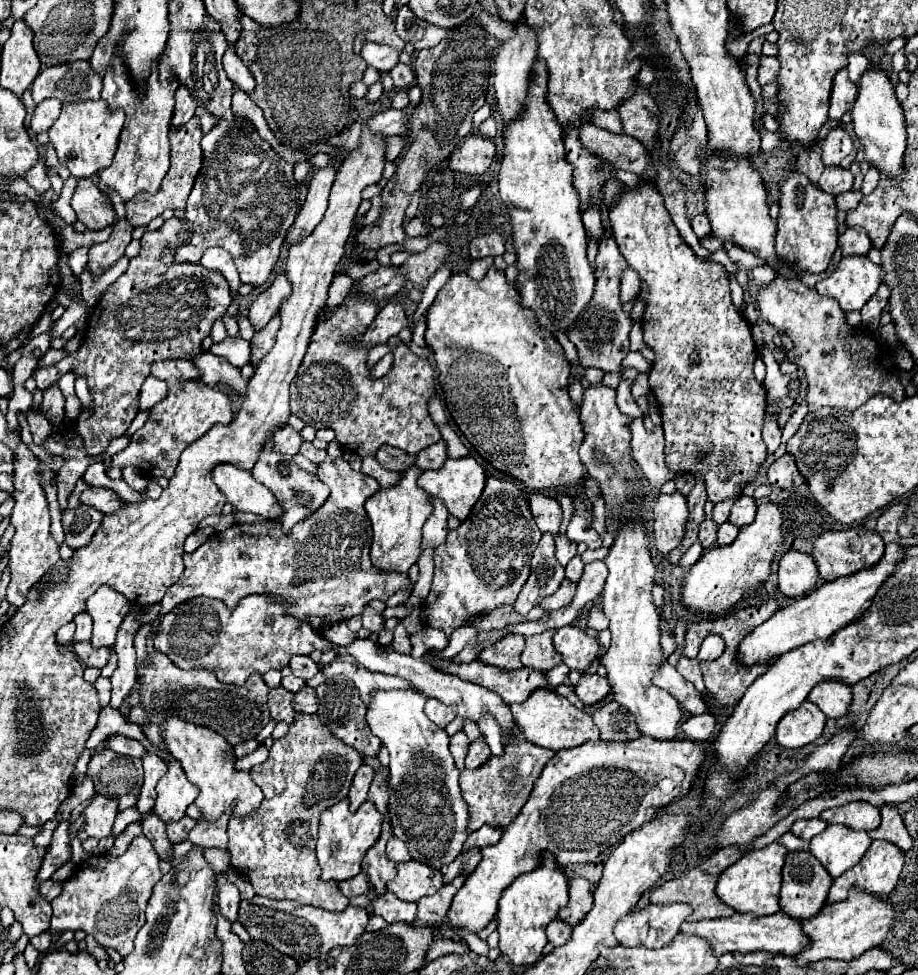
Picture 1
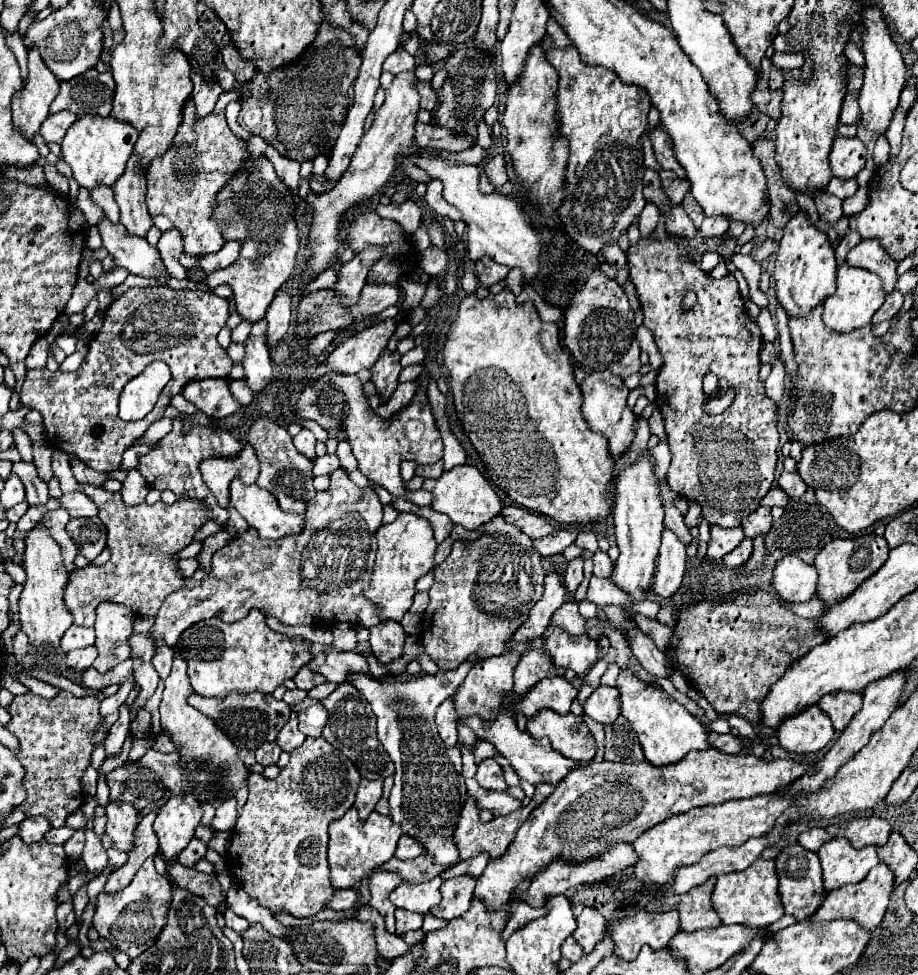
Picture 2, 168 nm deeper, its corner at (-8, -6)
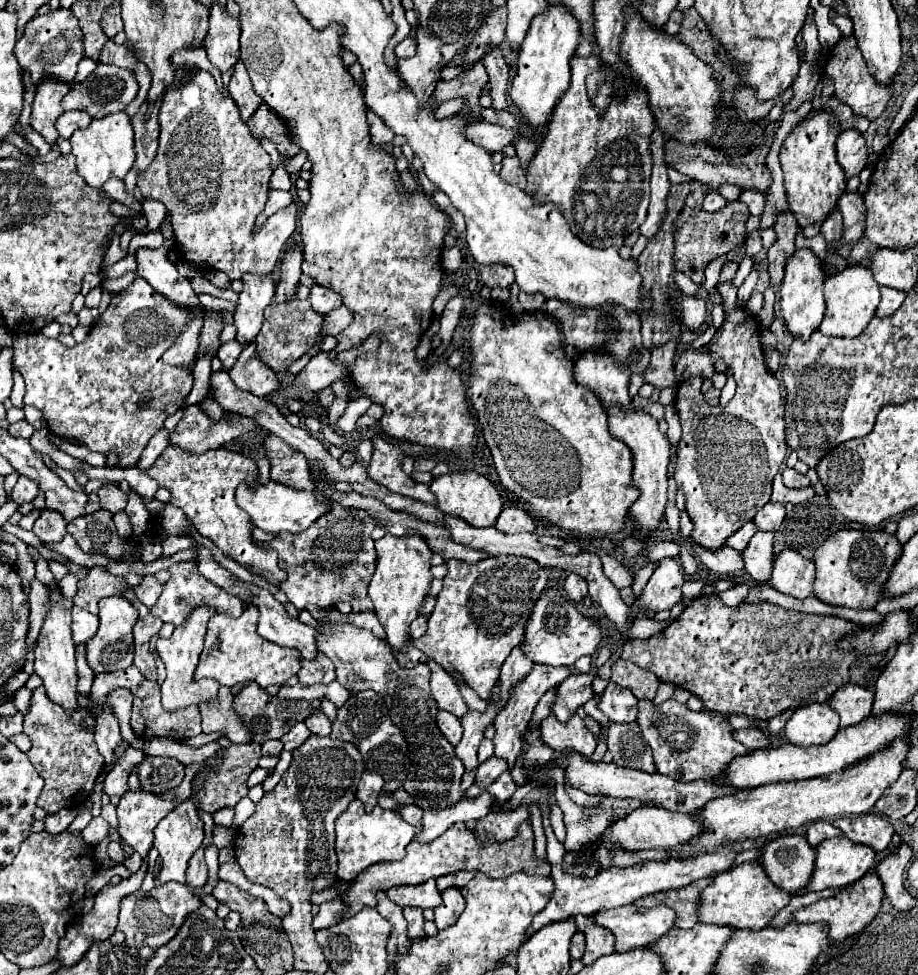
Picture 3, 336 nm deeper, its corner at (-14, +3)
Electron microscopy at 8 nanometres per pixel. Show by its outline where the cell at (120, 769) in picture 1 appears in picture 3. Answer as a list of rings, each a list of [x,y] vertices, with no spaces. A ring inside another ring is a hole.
[[[145,757],[139,765],[133,767],[133,773],[139,775],[139,789],[151,791],[155,795],[177,787],[185,777],[185,767],[171,757]]]

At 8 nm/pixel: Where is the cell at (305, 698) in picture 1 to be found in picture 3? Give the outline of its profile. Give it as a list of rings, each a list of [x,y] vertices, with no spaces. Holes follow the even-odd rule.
[[[317,709],[313,715],[309,715],[307,719],[305,719],[305,725],[311,729],[311,733],[315,733],[315,735],[329,735],[331,733],[331,721],[327,719],[327,715],[321,711],[321,709]]]

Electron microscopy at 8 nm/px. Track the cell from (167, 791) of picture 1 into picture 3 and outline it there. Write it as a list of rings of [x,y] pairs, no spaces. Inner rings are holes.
[[[185,799],[181,803],[177,803],[177,807],[167,813],[159,825],[155,827],[155,841],[153,845],[157,847],[161,859],[163,859],[163,869],[161,869],[161,883],[167,881],[179,881],[185,883],[185,869],[187,869],[187,861],[191,859],[191,853],[195,853],[195,849],[201,845],[203,841],[203,821],[199,819],[197,807],[191,799]]]

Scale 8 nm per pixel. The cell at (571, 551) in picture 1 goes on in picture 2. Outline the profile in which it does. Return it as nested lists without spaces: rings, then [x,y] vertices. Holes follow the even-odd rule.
[[[573,558],[563,574],[563,586],[567,592],[575,592],[577,586],[583,582],[583,558]]]

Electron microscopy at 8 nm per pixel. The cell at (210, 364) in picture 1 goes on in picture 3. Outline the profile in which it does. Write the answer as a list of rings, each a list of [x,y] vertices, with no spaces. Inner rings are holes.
[[[269,433],[263,439],[263,447],[265,447],[265,457],[269,457],[269,463],[271,463],[273,481],[283,483],[291,489],[303,489],[303,491],[315,489],[311,465],[303,453],[299,453],[297,449],[291,449],[275,433]]]

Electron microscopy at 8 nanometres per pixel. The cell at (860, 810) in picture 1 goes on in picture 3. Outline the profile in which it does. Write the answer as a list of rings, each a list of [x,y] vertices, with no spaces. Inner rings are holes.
[[[875,813],[865,815],[853,815],[853,817],[841,817],[833,821],[835,827],[843,831],[845,837],[849,837],[855,843],[863,843],[873,847],[875,851],[883,851],[889,847],[891,837],[895,835],[893,825]]]

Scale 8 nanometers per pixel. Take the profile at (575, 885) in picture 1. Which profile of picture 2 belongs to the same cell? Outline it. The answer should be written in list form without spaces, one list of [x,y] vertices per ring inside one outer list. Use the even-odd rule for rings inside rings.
[[[585,906],[583,912],[577,916],[577,930],[573,932],[573,938],[583,946],[583,954],[589,954],[597,942],[605,936],[605,924],[607,920],[597,908]]]

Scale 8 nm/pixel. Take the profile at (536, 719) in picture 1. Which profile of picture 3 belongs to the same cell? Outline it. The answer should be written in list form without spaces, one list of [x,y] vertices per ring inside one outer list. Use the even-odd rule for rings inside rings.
[[[573,713],[567,723],[561,723],[557,717],[549,715],[539,725],[541,741],[555,751],[573,749],[585,757],[591,757],[597,747],[597,737],[585,727],[583,719]]]

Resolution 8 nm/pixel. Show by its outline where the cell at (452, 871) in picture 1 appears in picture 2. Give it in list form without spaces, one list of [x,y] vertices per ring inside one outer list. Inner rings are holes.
[[[459,876],[443,882],[439,888],[443,898],[439,902],[439,908],[433,908],[431,914],[443,920],[453,920],[461,916],[471,906],[473,888],[475,888],[475,880],[469,876]]]

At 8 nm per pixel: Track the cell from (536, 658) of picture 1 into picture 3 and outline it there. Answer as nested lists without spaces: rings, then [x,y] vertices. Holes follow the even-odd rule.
[[[535,663],[533,669],[531,669],[531,673],[529,673],[525,679],[521,679],[519,683],[515,683],[515,685],[511,687],[511,691],[509,691],[509,701],[507,701],[507,705],[499,711],[499,715],[495,717],[495,723],[493,723],[493,727],[497,729],[497,735],[495,735],[495,739],[493,739],[493,743],[495,743],[495,755],[507,759],[509,767],[513,767],[513,763],[515,763],[519,751],[521,751],[521,737],[523,737],[523,733],[527,731],[527,723],[529,723],[529,719],[531,719],[531,713],[533,713],[537,701],[539,701],[549,689],[557,687],[559,681],[563,681],[569,673],[571,673],[569,667],[551,667],[551,665],[539,665],[539,663]]]

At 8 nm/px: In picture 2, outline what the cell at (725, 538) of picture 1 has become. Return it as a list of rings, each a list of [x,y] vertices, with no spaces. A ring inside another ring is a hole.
[[[745,538],[731,554],[727,554],[723,558],[723,562],[725,562],[727,568],[741,568],[749,560],[751,552],[753,552],[753,540],[751,538]]]

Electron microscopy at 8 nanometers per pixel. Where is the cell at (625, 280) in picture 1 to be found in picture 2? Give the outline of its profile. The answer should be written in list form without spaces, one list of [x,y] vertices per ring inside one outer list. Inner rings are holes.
[[[617,244],[605,248],[605,250],[603,250],[603,256],[607,258],[607,262],[617,262],[617,282],[619,282],[619,284],[625,284],[627,274],[629,274],[629,272],[627,272],[627,256],[619,250]]]

